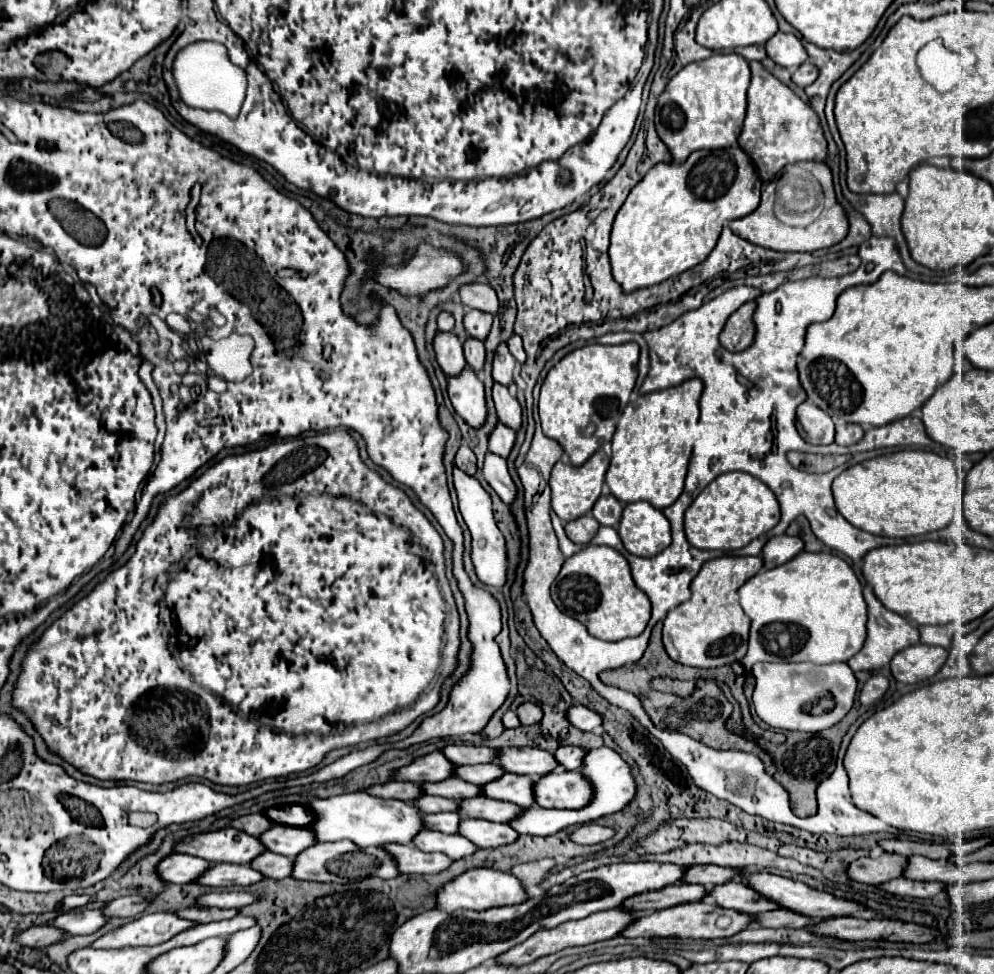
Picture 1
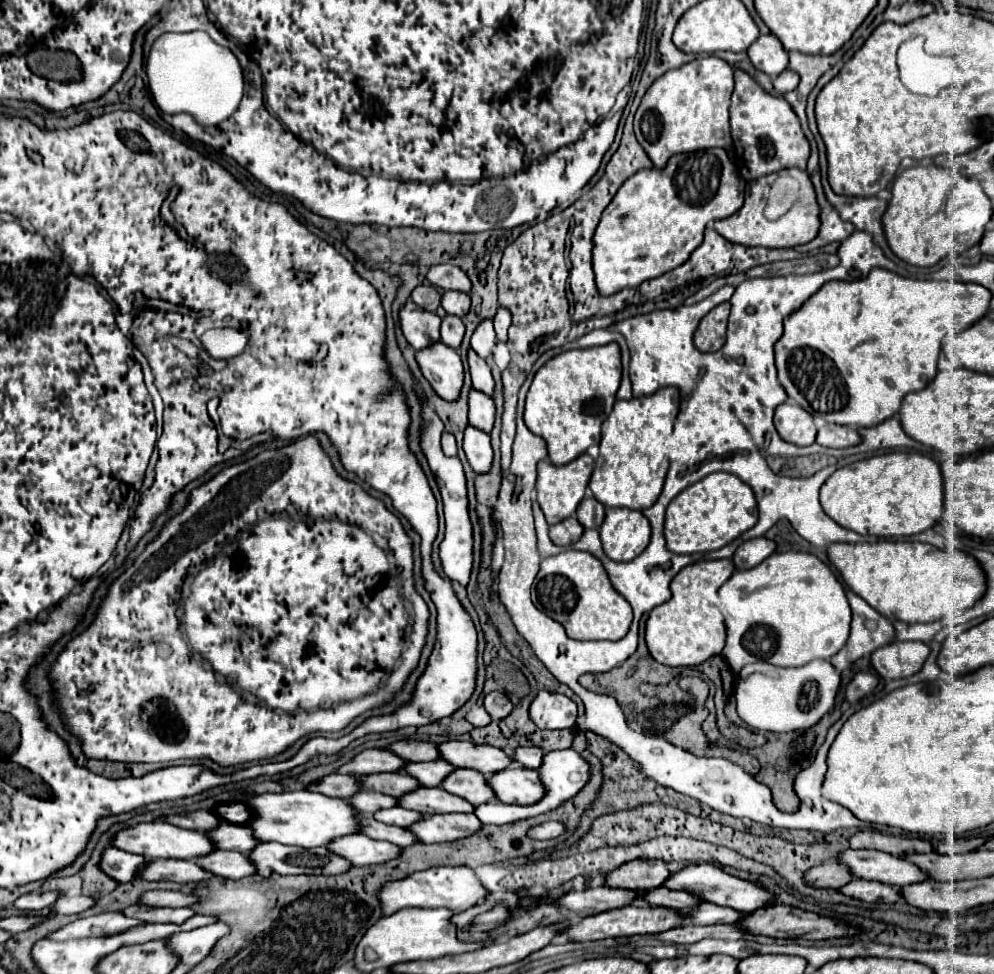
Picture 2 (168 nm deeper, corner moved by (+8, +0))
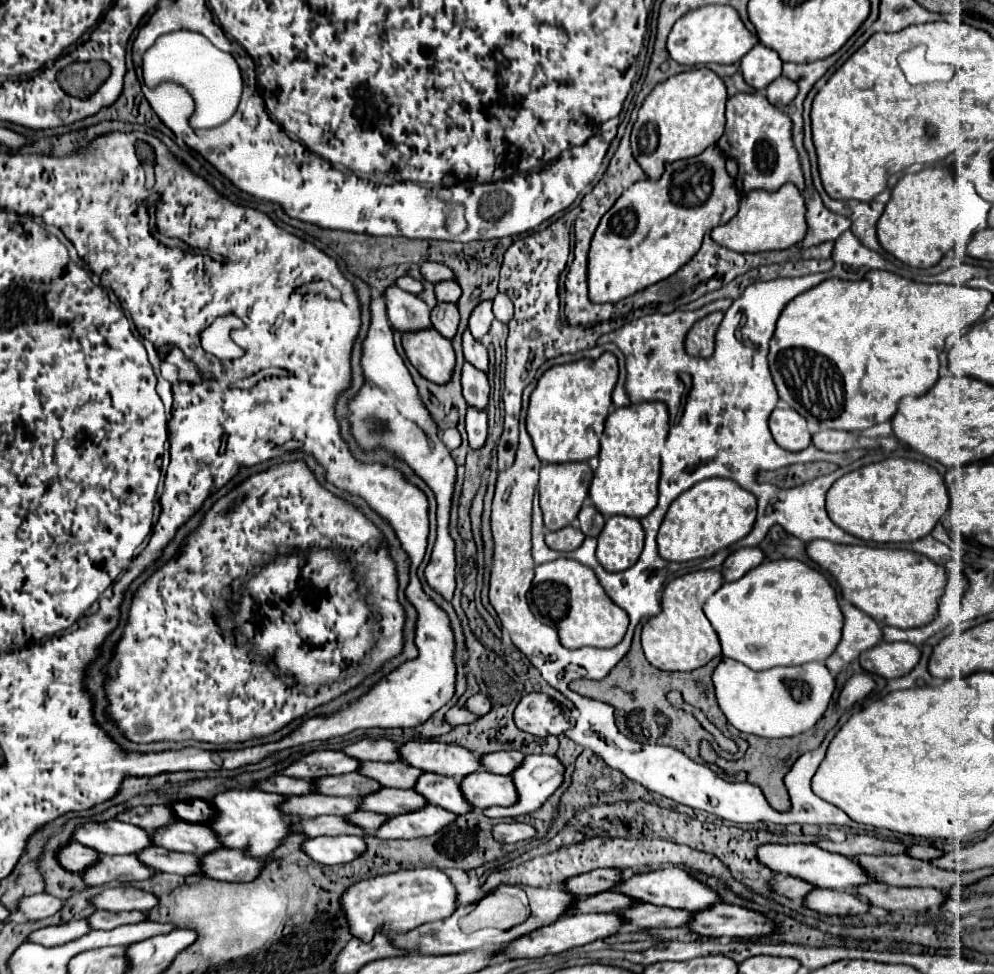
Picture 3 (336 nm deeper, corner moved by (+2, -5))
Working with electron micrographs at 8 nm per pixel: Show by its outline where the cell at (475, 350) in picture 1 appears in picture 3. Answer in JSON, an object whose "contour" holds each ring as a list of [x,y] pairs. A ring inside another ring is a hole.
{"contour":[[[437,301],[437,305],[431,309],[431,323],[433,327],[447,339],[453,339],[457,325],[459,325],[459,311],[455,303],[443,303]]]}

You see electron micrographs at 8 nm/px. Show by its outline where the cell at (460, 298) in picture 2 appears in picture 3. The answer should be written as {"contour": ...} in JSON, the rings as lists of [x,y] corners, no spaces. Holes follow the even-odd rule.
{"contour":[[[439,281],[435,283],[435,297],[437,301],[457,303],[457,299],[461,297],[461,287],[455,281]]]}

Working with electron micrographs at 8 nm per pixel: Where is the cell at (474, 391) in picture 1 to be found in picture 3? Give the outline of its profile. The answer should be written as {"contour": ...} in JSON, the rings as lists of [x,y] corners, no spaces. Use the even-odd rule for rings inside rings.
{"contour":[[[433,327],[403,331],[401,343],[409,363],[429,381],[447,383],[455,367],[455,353],[449,339],[443,339]]]}

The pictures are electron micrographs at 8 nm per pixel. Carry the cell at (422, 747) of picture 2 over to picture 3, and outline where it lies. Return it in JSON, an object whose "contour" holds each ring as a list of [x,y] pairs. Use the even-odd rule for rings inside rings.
{"contour":[[[361,739],[353,745],[343,747],[341,751],[359,761],[399,761],[397,743],[387,739]],[[381,755],[387,755],[387,757],[381,757]]]}

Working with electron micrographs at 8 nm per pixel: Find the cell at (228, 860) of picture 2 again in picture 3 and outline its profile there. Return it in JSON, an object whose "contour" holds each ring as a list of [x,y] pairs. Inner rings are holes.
{"contour":[[[147,847],[147,851],[139,851],[139,861],[147,863],[147,867],[161,873],[177,873],[177,875],[199,875],[199,859],[191,853],[167,851],[163,847]]]}

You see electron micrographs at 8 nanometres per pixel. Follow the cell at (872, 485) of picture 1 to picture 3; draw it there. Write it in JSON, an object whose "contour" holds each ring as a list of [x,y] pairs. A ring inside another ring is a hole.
{"contour":[[[887,457],[837,479],[827,491],[831,521],[853,537],[875,543],[909,543],[931,533],[949,509],[949,493],[943,477],[927,463]]]}

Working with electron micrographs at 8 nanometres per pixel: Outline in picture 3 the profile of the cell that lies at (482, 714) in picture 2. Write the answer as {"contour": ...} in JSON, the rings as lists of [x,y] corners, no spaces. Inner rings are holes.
{"contour":[[[451,707],[447,713],[445,713],[445,721],[449,725],[461,725],[461,723],[471,723],[475,721],[475,715],[469,713],[467,709],[463,707]]]}

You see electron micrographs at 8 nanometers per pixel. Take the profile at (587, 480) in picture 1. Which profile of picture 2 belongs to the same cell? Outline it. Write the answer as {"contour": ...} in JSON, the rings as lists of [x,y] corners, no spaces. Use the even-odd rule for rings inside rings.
{"contour":[[[581,454],[577,460],[573,460],[565,466],[555,466],[549,460],[539,462],[539,466],[537,466],[537,470],[539,470],[539,476],[537,476],[537,502],[539,502],[539,506],[541,506],[541,510],[543,510],[549,524],[557,524],[557,522],[561,522],[561,520],[575,514],[579,502],[585,496],[585,490],[587,490],[593,468],[595,468],[595,460],[589,454]]]}

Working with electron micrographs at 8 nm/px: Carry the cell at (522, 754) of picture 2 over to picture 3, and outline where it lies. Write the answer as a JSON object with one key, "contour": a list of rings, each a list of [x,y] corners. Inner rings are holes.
{"contour":[[[497,751],[497,753],[487,753],[481,757],[479,763],[483,763],[483,769],[497,773],[497,775],[509,775],[519,763],[523,761],[523,753],[519,751]]]}

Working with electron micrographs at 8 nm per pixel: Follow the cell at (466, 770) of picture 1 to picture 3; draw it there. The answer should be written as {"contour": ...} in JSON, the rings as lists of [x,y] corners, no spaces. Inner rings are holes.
{"contour":[[[363,761],[363,767],[359,767],[359,771],[355,771],[355,773],[375,779],[383,787],[399,787],[399,789],[413,789],[415,781],[421,775],[419,769],[415,769],[403,761],[391,761],[391,763]]]}

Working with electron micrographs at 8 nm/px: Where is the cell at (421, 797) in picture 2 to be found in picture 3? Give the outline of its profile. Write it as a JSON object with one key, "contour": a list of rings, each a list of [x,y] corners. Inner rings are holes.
{"contour":[[[381,787],[375,793],[359,797],[359,803],[363,803],[365,811],[389,809],[389,811],[377,811],[381,815],[399,815],[399,813],[415,811],[415,809],[427,805],[427,801],[411,789],[403,791],[403,789],[387,789],[387,787]]]}

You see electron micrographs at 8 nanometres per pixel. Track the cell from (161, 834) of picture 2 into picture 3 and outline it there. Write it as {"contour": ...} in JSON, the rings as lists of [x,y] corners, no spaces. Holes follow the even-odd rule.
{"contour":[[[121,821],[77,825],[73,831],[73,841],[107,855],[135,855],[151,845],[145,829]]]}

